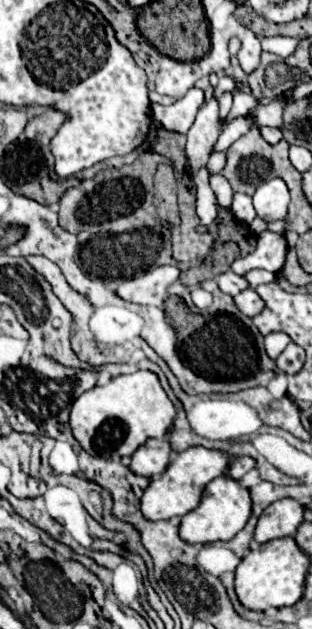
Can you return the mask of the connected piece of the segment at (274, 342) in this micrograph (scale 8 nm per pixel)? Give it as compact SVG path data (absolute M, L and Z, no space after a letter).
M270 332L266 336L266 352L272 360L278 358L278 354L290 344L290 336L284 334L284 332Z

